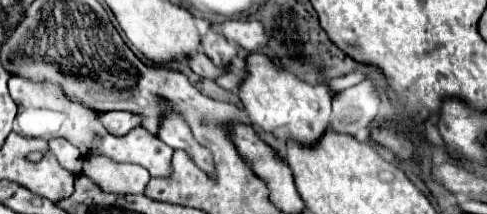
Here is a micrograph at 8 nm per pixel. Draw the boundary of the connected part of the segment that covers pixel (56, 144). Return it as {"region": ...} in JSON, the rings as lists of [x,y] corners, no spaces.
{"region":[[[64,138],[51,139],[48,141],[48,144],[61,166],[72,172],[72,174],[80,174],[82,172],[82,156],[80,156],[78,148],[74,148]]]}

